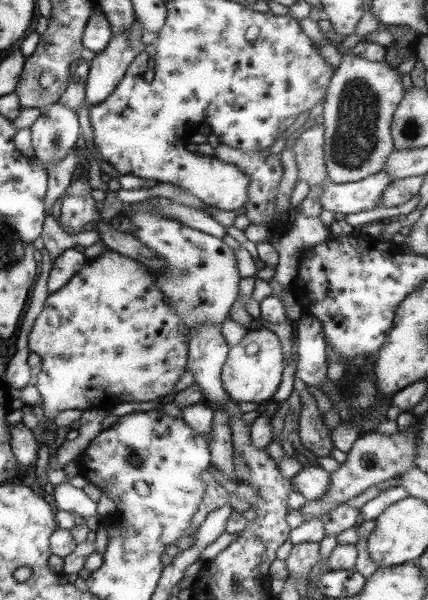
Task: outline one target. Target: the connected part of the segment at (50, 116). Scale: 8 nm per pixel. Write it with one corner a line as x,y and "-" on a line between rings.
53,102
47,107
40,109
39,116
31,123
30,140
34,149
34,155
42,161
46,167
47,164
58,162
64,155
70,153
77,135
80,133
77,116
72,109
65,108
59,102

